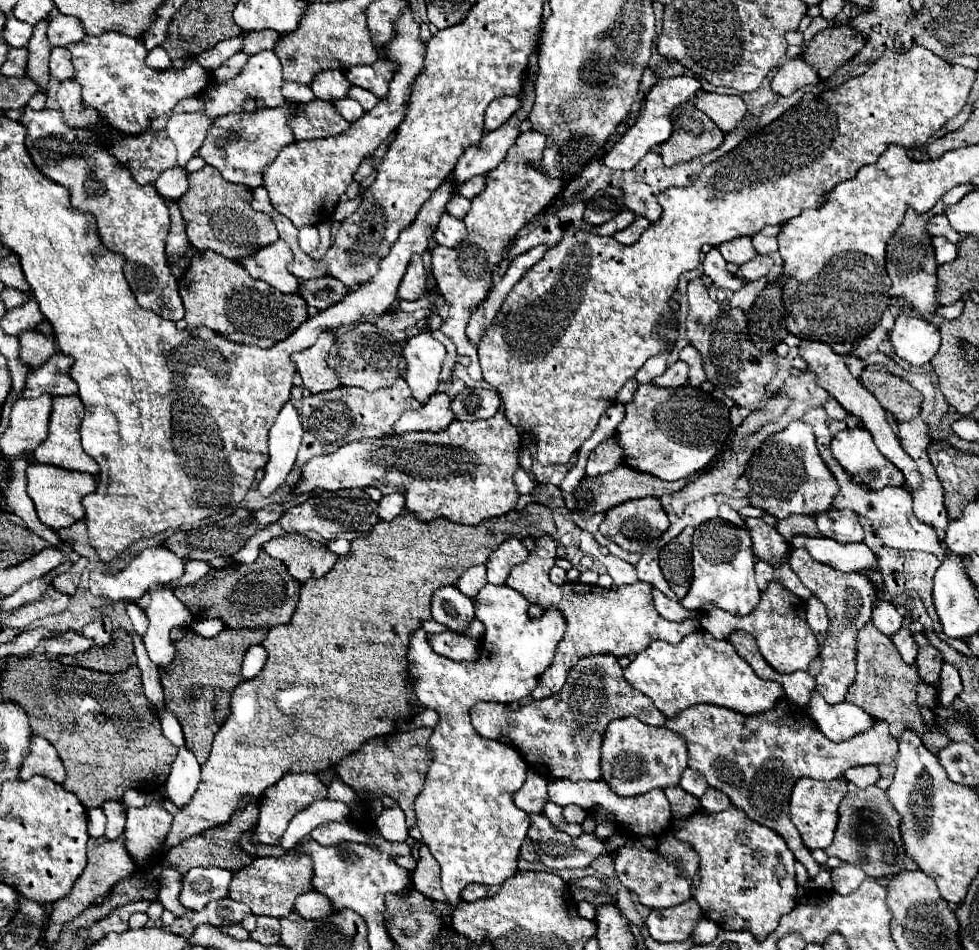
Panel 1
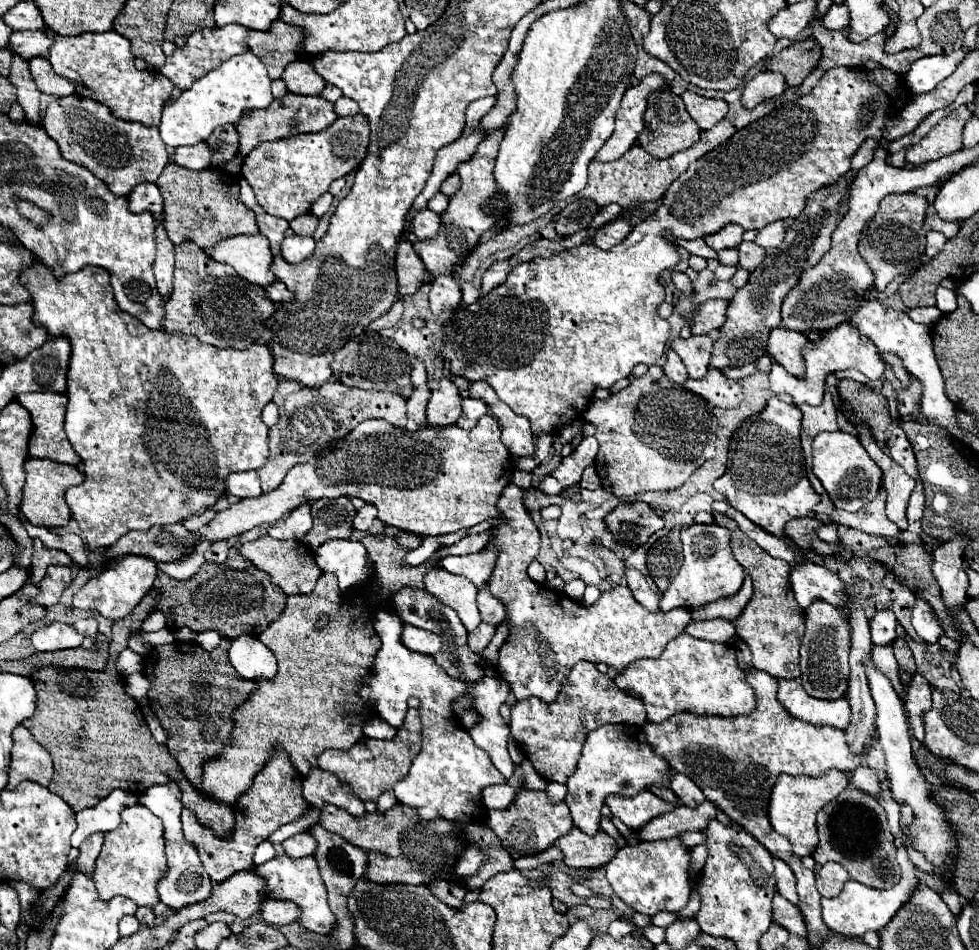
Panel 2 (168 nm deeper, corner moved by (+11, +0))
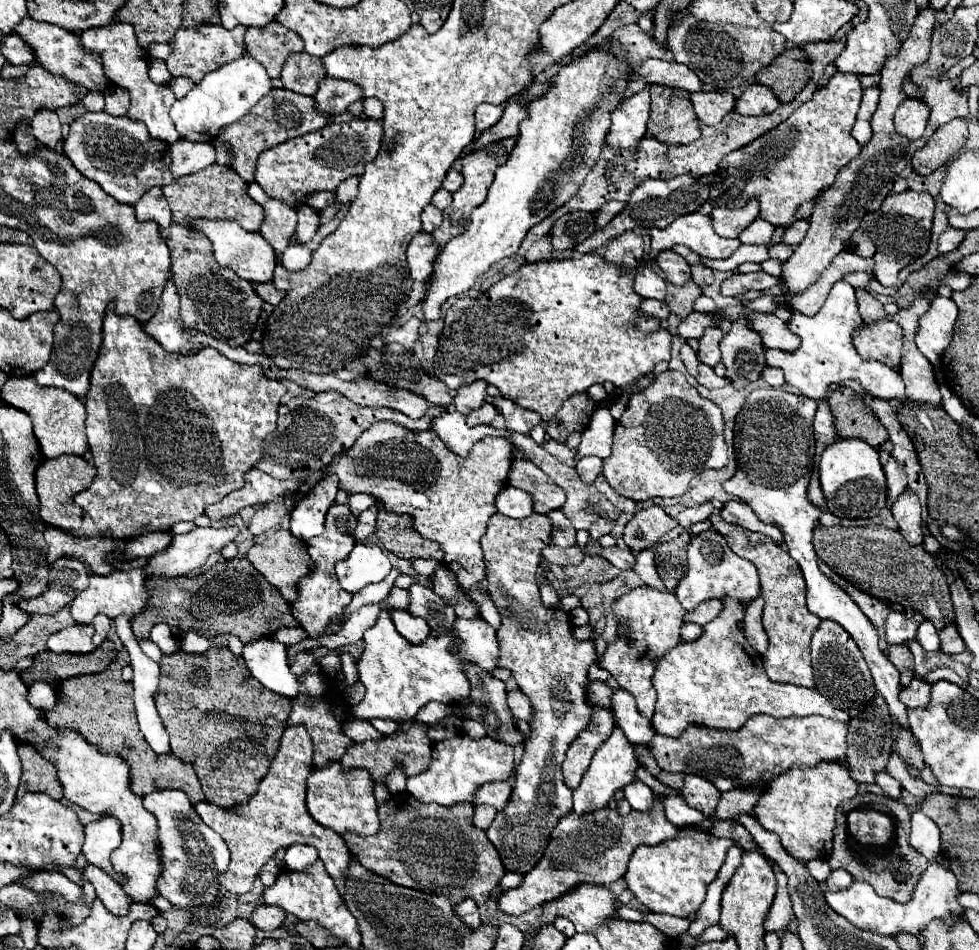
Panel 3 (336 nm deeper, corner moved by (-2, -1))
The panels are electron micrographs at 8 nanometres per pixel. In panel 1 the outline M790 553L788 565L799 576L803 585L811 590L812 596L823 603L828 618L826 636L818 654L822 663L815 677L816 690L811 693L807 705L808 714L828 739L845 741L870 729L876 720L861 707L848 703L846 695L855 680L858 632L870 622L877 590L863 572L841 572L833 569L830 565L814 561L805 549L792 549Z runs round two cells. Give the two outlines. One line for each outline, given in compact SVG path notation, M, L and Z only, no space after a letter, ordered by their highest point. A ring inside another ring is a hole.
M792 549L790 553L788 565L799 576L803 585L811 590L812 596L817 597L823 603L827 611L827 632L824 637L823 646L820 646L820 653L818 654L822 659L822 663L820 664L820 671L815 677L815 681L816 691L820 693L827 703L834 705L846 700L846 695L855 680L858 632L861 632L865 625L868 625L870 622L871 610L876 602L877 590L874 589L874 585L863 572L841 572L833 569L830 565L814 561L805 549Z
M816 690L811 693L807 710L817 728L835 742L845 741L867 731L876 720L861 707L848 703L847 700L831 705Z

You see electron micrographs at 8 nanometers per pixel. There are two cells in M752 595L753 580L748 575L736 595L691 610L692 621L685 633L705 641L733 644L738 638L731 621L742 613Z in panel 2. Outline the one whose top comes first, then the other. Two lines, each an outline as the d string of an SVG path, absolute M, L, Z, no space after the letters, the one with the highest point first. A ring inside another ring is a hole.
M748 575L745 577L743 585L732 597L720 599L719 601L713 601L704 607L691 610L691 616L693 621L706 621L715 618L727 619L727 621L733 621L736 619L750 598L753 595L753 580Z
M715 618L706 621L691 621L686 626L685 633L705 641L733 644L737 640L736 630L731 621Z

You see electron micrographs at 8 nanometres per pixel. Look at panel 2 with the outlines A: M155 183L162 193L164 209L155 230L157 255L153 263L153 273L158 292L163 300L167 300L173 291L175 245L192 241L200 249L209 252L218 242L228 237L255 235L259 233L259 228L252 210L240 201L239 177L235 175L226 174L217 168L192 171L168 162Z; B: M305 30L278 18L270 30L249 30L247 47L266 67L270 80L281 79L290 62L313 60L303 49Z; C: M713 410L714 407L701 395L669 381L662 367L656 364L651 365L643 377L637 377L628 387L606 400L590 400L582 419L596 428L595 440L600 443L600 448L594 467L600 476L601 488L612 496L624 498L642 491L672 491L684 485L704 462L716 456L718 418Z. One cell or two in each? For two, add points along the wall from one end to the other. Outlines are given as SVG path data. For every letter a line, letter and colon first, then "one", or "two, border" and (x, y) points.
A: two, border (162, 219), (167, 236), (175, 244)
B: one
C: one

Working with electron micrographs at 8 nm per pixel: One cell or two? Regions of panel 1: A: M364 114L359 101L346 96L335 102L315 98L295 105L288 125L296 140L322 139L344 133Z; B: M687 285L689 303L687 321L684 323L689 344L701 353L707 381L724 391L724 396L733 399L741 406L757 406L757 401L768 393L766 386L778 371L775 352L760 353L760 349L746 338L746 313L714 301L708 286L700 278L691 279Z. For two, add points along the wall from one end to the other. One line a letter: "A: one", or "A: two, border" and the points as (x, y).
A: two, border (334, 102), (334, 108), (350, 123)
B: one

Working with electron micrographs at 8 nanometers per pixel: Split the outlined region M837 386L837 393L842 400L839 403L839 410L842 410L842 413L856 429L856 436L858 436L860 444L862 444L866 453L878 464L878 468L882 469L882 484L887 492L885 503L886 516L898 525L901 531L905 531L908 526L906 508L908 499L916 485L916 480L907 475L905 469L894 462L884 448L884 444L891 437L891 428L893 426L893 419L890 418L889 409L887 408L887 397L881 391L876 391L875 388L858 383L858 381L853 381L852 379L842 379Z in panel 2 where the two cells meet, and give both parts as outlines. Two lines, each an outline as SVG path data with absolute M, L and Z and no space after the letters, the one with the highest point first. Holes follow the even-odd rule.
M842 379L837 386L840 399L855 412L859 420L871 427L875 441L881 445L886 444L893 426L887 397L881 391L852 379Z
M841 401L839 403L839 410L842 410L842 413L856 429L856 436L858 436L860 444L862 444L866 453L878 464L878 468L882 469L882 484L887 492L885 503L886 516L898 525L901 531L907 530L906 508L908 506L908 499L916 485L916 480L907 475L905 469L888 456L884 445L878 444L875 441L871 427L864 423L864 421L859 420L855 412L846 403Z

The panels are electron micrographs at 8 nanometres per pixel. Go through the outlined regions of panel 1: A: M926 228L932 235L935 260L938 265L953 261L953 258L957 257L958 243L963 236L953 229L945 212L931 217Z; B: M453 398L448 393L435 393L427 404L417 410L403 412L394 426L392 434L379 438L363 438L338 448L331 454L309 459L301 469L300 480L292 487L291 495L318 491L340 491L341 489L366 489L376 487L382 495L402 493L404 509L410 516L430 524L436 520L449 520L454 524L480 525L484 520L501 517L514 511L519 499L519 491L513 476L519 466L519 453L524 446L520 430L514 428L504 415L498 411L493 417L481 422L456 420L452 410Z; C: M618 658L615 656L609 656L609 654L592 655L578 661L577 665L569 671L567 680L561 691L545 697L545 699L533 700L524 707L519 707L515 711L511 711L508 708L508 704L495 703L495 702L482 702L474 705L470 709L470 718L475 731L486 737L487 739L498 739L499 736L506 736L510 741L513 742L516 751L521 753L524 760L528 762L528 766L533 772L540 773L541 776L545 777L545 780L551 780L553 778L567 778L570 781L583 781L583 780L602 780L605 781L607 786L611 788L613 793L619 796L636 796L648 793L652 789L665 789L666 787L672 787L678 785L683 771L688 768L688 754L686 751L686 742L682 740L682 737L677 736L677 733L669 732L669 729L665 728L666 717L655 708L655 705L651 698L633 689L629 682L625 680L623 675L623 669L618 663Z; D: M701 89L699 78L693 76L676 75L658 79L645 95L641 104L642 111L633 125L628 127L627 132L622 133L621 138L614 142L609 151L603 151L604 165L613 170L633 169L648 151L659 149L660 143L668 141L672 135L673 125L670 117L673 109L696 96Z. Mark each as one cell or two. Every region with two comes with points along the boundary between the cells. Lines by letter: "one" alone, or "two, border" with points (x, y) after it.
A: two, border (932, 236), (944, 236), (957, 244)
B: two, border (455, 420), (444, 430), (407, 430), (405, 432), (393, 433)
C: two, border (663, 726), (647, 724), (632, 715), (615, 718), (602, 733), (599, 751), (600, 779)
D: one

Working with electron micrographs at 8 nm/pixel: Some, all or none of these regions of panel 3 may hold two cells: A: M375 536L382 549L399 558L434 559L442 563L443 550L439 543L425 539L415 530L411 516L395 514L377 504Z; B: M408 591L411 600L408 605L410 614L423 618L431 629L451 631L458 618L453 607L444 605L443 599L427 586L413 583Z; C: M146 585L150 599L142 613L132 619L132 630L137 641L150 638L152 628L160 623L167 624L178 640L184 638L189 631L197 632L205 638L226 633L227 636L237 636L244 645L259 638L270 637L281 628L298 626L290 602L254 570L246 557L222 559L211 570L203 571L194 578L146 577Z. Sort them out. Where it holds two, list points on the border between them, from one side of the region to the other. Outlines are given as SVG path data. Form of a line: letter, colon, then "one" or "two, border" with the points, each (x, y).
A: one
B: one
C: one

